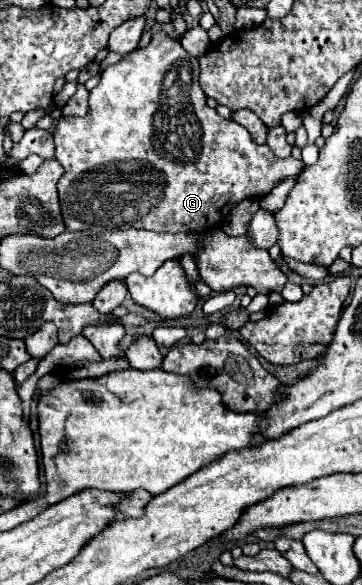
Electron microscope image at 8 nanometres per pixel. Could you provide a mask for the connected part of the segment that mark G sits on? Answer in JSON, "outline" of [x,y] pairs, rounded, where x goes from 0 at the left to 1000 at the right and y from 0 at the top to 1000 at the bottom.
{"outline":[[[425,58],[420,72],[403,82],[381,82],[370,89],[359,89],[354,96],[343,96],[326,109],[298,113],[282,123],[282,137],[276,144],[249,154],[249,188],[238,198],[215,202],[215,198],[171,198],[155,215],[149,215],[149,243],[155,243],[155,274],[171,280],[177,287],[177,301],[160,311],[160,332],[166,332],[166,356],[171,356],[171,373],[182,383],[188,397],[304,397],[304,393],[359,393],[359,390],[392,390],[392,393],[420,393],[420,397],[536,397],[536,393],[569,393],[591,383],[608,383],[627,366],[674,338],[729,338],[768,308],[796,304],[796,301],[818,301],[834,294],[840,280],[834,274],[818,274],[812,267],[796,270],[762,270],[751,263],[751,256],[740,256],[735,246],[707,246],[696,239],[696,232],[685,229],[685,222],[641,205],[624,205],[613,198],[602,198],[602,191],[591,185],[580,185],[569,178],[569,161],[552,154],[547,144],[547,103],[536,96],[525,96],[497,72],[486,72],[481,65],[459,62],[459,58]]]}

